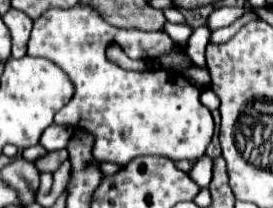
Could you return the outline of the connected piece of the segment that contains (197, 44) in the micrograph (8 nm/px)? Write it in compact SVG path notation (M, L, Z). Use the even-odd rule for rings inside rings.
M204 27L194 29L192 35L188 37L184 49L186 49L186 55L192 59L194 65L206 67L206 61L204 61L204 49L206 49L206 45L208 45L208 37L210 37L210 31L206 31Z

